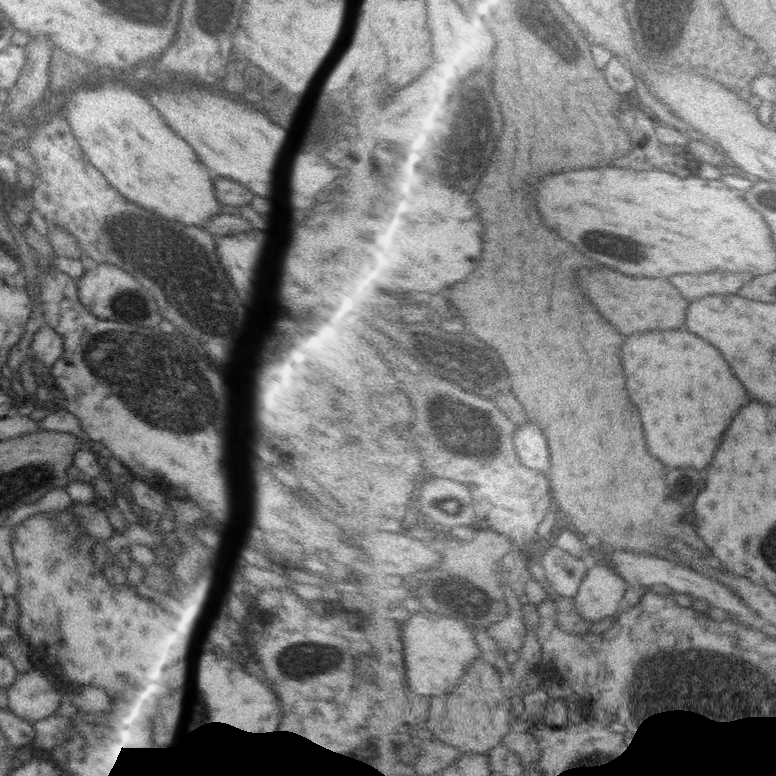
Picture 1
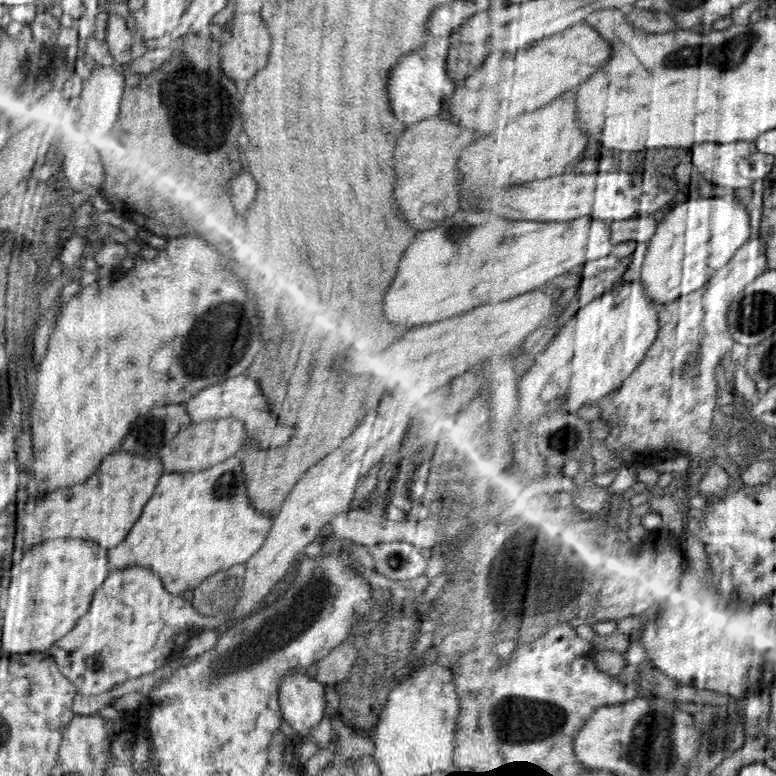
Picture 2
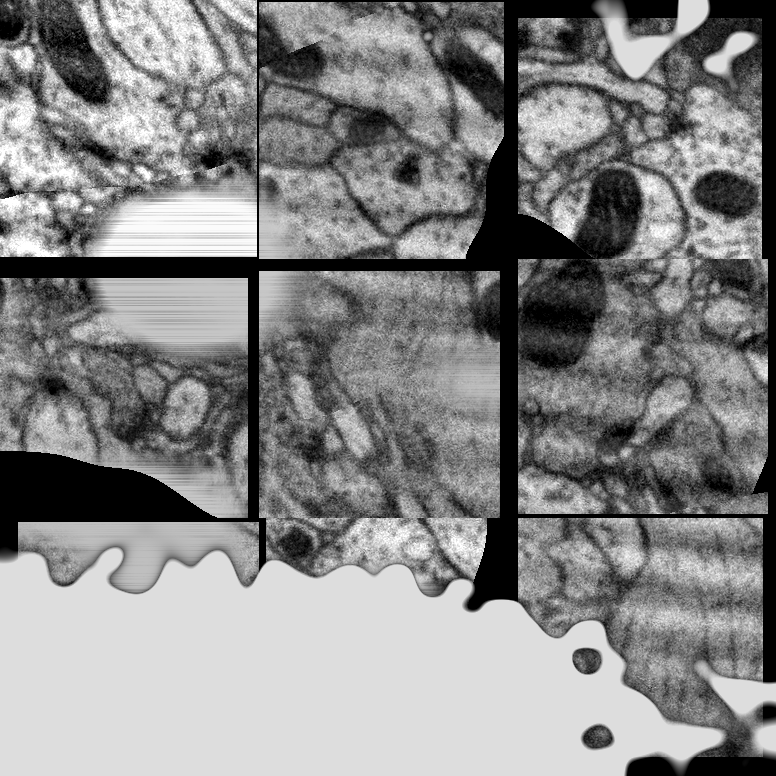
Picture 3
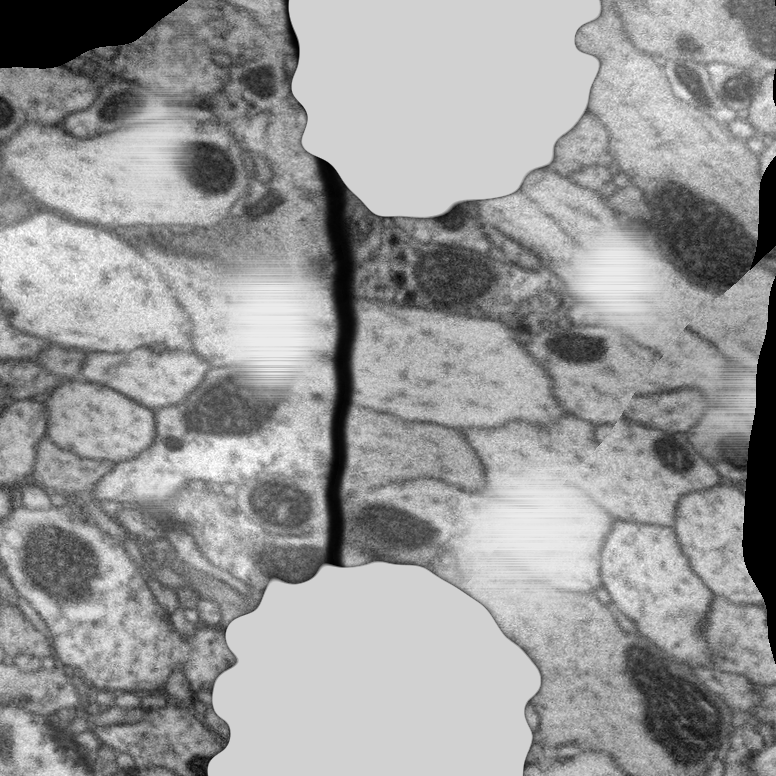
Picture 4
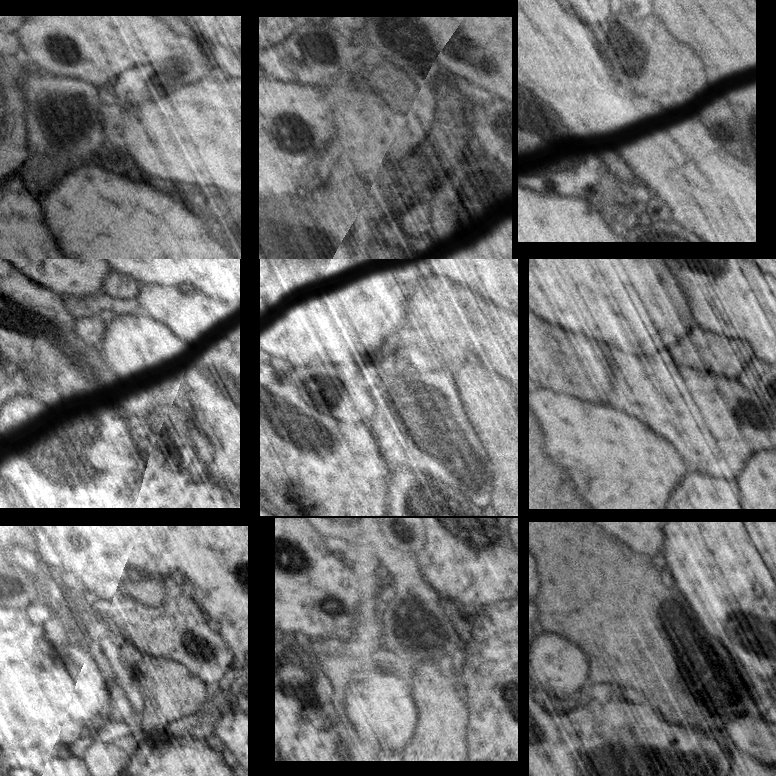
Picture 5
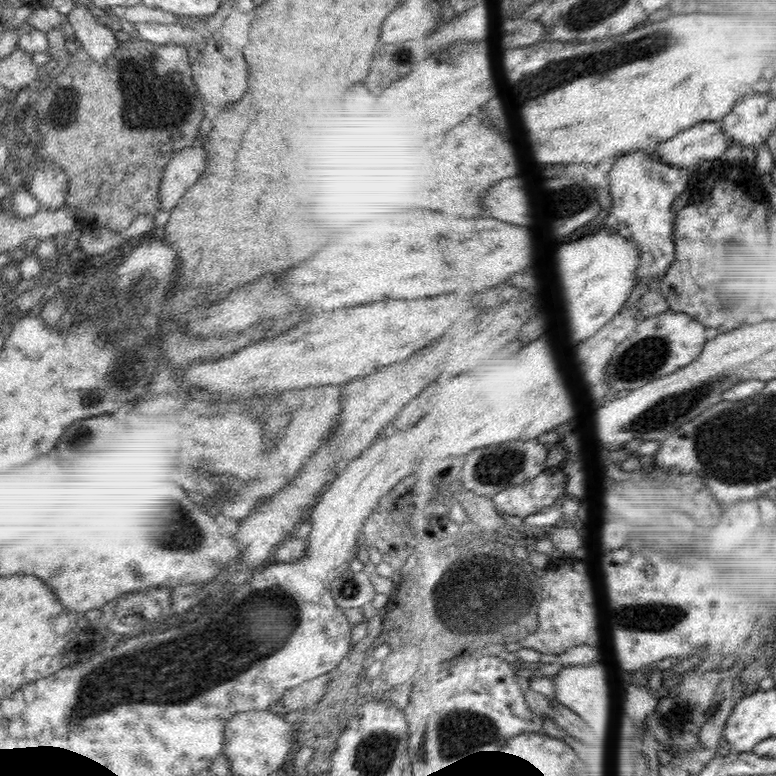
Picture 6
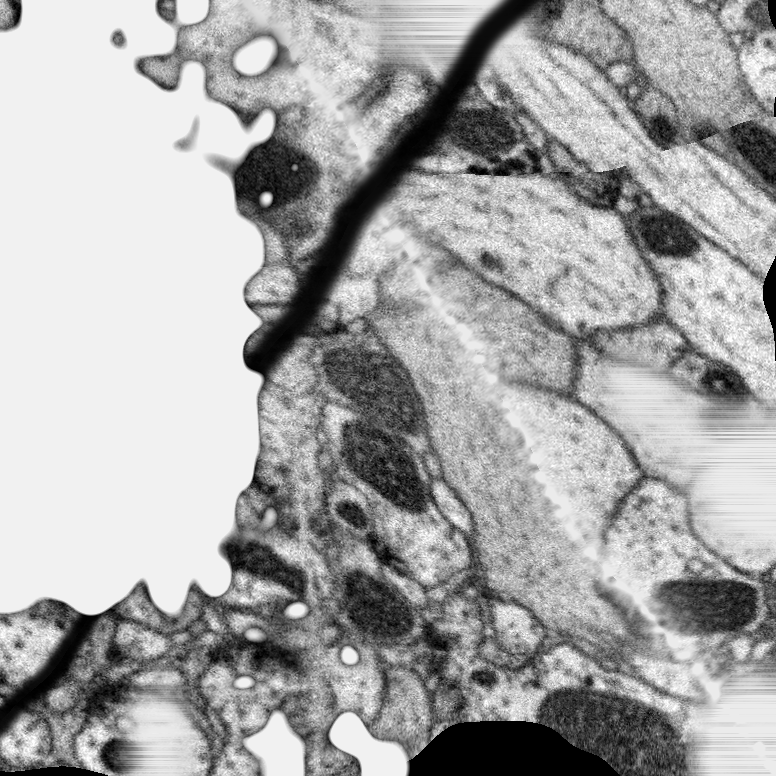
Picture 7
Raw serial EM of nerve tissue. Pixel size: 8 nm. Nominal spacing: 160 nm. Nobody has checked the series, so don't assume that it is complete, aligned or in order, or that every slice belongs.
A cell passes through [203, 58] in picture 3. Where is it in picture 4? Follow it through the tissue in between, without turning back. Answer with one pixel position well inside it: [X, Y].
[88, 419]

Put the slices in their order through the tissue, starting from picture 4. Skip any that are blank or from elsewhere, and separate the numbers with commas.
4, 5, 7, 1, 3, 2, 6

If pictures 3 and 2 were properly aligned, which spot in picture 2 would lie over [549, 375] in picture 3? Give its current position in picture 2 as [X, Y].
[212, 156]

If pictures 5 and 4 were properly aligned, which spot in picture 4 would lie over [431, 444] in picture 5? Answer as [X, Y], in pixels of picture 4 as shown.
[357, 556]

